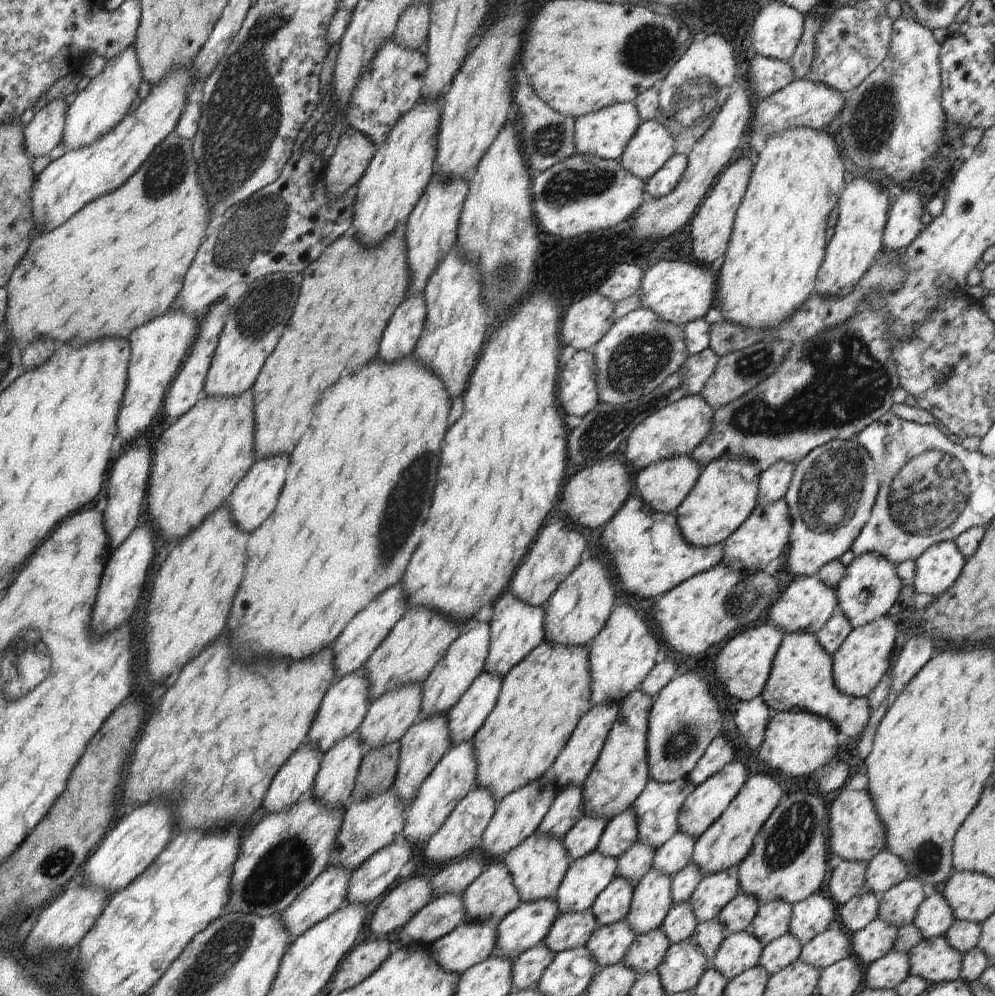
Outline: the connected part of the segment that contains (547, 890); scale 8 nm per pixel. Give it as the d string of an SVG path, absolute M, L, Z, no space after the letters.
M535 833L523 844L508 852L502 858L502 862L511 875L521 903L528 903L555 898L558 888L573 861L570 860L570 856L564 848L563 838L552 838L552 836L548 837L545 834L538 835Z

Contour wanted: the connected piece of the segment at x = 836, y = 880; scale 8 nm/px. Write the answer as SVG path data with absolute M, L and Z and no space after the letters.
M842 860L832 870L832 878L828 882L828 892L830 892L830 898L836 902L836 905L844 905L854 896L860 894L866 884L864 882L866 866L868 866L868 862Z

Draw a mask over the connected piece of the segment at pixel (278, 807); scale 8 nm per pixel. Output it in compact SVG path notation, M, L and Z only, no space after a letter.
M307 743L303 744L297 752L294 752L289 757L283 768L280 768L280 771L275 775L273 782L266 792L262 806L267 816L290 811L300 798L312 791L314 780L321 764L321 758L322 754L318 753L315 749L309 748Z

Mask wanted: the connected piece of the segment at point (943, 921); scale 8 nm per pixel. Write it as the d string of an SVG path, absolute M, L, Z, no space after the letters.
M929 891L928 896L914 918L914 927L920 930L922 939L945 936L954 924L954 910L948 906L942 892Z

